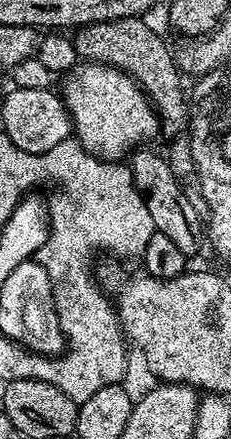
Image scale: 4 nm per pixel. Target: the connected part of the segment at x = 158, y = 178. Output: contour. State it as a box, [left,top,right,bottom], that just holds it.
[127,149,203,257]

